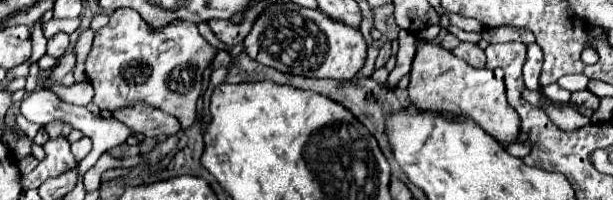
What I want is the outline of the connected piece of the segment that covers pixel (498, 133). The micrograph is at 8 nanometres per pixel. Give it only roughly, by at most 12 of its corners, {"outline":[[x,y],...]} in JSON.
{"outline":[[415,38],[409,98],[465,114],[503,146],[519,114],[503,70],[473,68]]}

